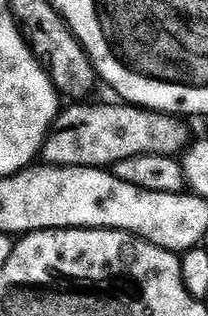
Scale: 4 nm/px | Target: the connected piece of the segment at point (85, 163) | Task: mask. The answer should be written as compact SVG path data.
M74 105L70 112L63 114L59 126L53 133L62 143L62 155L58 159L74 159L74 167L100 167L113 168L113 163L125 164L129 160L140 159L147 156L171 156L172 127L176 123L175 116L160 111L148 111L144 107L133 105L118 105L122 107L86 107L90 105Z

